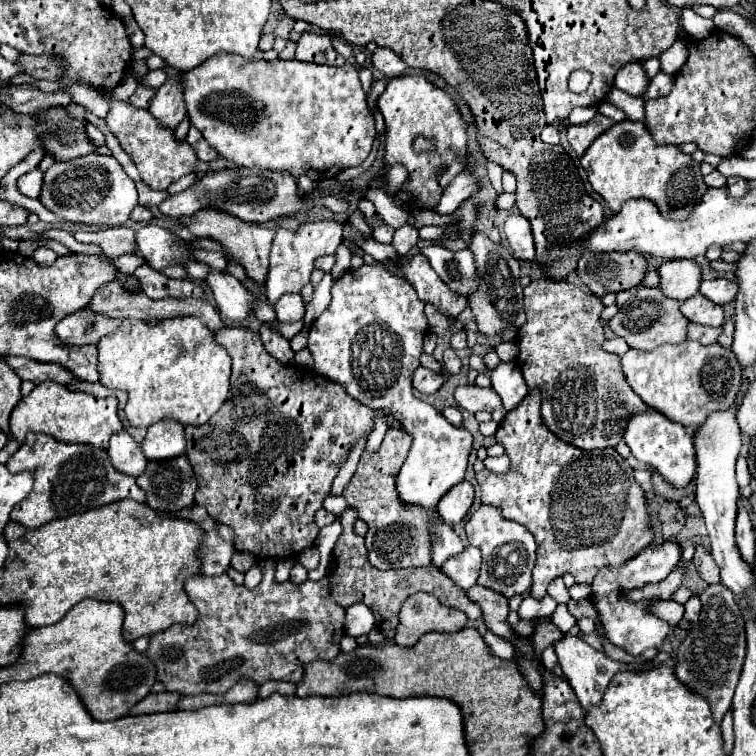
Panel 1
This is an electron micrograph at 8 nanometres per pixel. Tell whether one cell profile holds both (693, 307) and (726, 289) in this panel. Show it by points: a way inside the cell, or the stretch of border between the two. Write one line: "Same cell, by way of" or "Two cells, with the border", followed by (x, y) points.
Two cells, with the border (699, 293), (706, 296), (706, 298), (712, 300), (714, 304), (719, 304), (720, 306), (723, 306)

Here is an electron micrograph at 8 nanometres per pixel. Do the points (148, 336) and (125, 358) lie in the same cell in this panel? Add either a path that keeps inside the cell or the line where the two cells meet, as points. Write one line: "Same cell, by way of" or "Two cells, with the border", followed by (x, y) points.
Same cell, by way of (138, 348)

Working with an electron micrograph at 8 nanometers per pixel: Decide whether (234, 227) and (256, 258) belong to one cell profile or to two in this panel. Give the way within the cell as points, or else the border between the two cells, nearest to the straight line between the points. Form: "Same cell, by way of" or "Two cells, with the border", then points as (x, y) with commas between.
Same cell, by way of (245, 230), (255, 258)

